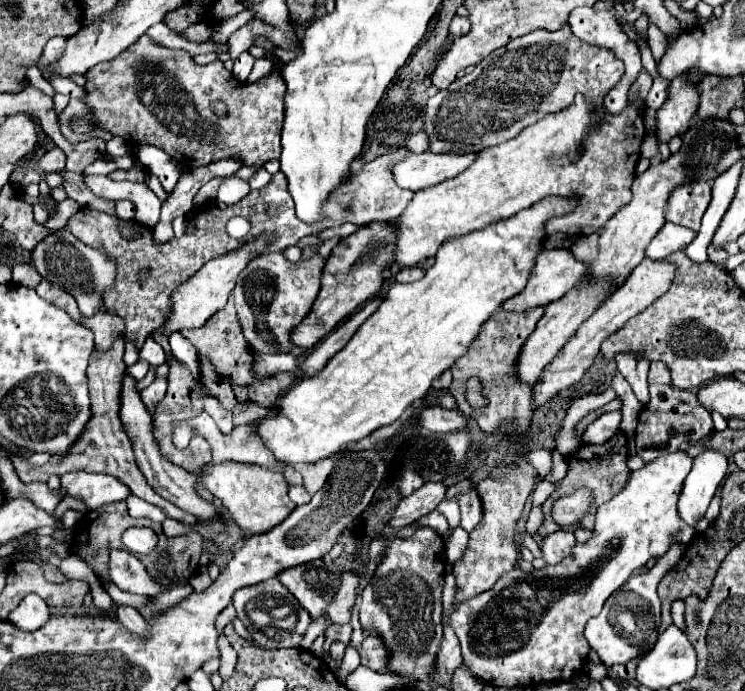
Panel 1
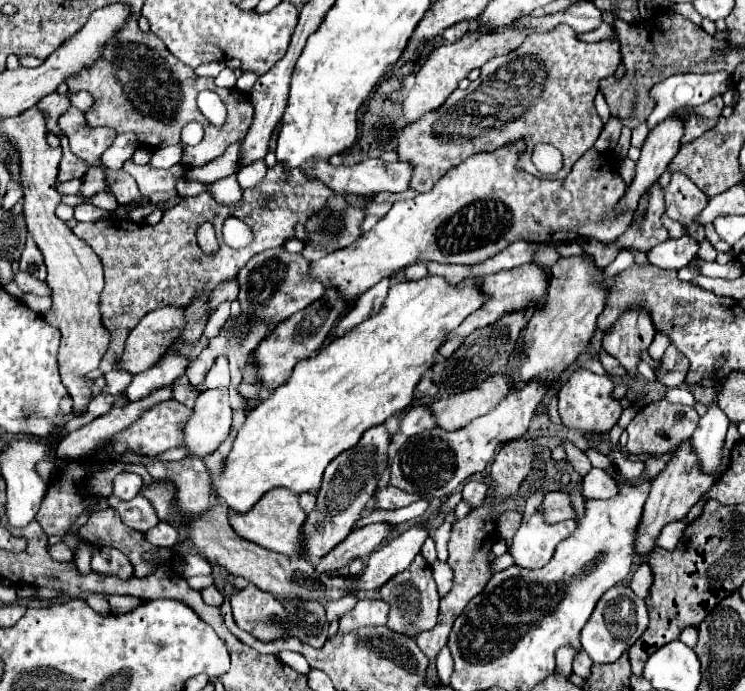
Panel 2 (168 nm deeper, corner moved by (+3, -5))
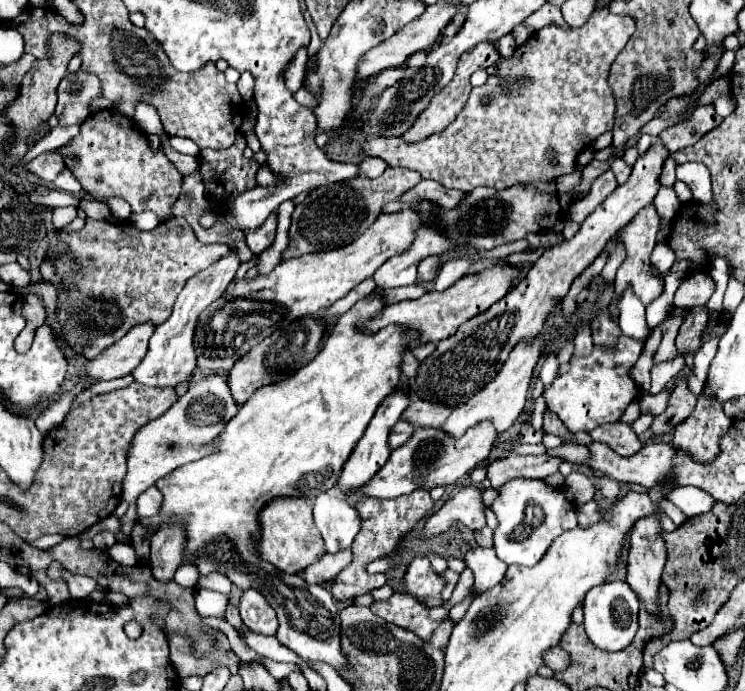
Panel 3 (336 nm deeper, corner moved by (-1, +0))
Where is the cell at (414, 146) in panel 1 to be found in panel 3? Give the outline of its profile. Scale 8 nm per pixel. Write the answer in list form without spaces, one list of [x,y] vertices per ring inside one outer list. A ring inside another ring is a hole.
[[[364,158],[360,162],[360,170],[362,170],[362,174],[366,178],[378,178],[378,176],[382,176],[382,172],[386,170],[386,166],[388,164],[384,164],[384,160],[380,160],[380,158]]]

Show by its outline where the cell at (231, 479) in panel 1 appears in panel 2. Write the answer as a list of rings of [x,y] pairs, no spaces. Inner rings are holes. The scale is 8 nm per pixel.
[[[274,489],[272,493],[266,493],[248,513],[232,513],[232,509],[228,509],[228,519],[232,529],[240,537],[276,553],[284,553],[290,557],[298,555],[300,527],[306,519],[306,513],[300,509],[296,495],[288,493],[288,489]]]

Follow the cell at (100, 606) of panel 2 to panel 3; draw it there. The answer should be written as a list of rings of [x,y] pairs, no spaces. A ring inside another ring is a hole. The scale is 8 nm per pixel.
[[[68,574],[66,576],[66,584],[68,584],[68,590],[70,590],[72,598],[86,598],[98,586],[98,582],[94,578],[76,576],[76,574]]]

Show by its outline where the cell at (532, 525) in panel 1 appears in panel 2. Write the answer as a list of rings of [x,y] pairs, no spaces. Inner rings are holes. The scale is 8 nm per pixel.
[[[566,489],[546,493],[538,511],[544,515],[544,519],[548,523],[558,523],[558,521],[574,517],[574,511],[570,507],[570,495],[568,495]]]

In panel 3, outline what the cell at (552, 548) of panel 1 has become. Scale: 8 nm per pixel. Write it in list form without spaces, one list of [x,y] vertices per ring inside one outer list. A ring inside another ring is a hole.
[[[510,480],[510,484],[504,484],[496,492],[496,500],[490,504],[490,510],[498,518],[498,526],[494,530],[494,550],[506,564],[534,566],[550,548],[554,538],[576,528],[576,506],[564,496],[562,488],[546,484],[546,480]]]

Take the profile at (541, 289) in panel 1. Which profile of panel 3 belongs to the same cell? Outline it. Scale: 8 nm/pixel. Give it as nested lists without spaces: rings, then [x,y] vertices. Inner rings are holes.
[[[496,262],[480,274],[460,278],[456,284],[452,284],[444,292],[426,292],[422,298],[416,298],[416,300],[402,300],[396,304],[388,304],[382,312],[378,312],[370,322],[362,324],[360,328],[364,332],[378,332],[380,328],[388,324],[398,324],[398,326],[416,330],[420,334],[416,340],[418,344],[426,344],[426,342],[436,344],[452,336],[464,322],[468,322],[476,314],[486,312],[486,308],[490,308],[496,300],[504,298],[510,292],[516,276],[518,276],[518,270],[514,266],[504,266]]]

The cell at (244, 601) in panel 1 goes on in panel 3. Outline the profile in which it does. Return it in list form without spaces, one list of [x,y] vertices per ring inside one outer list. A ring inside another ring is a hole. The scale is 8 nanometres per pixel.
[[[252,588],[242,594],[240,616],[242,616],[242,622],[250,630],[254,630],[258,634],[266,634],[266,636],[276,634],[276,626],[278,626],[276,612],[268,606],[264,596]]]

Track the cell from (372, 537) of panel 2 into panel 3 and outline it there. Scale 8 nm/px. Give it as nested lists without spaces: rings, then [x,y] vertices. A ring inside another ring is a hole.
[[[342,550],[338,554],[326,554],[324,558],[320,558],[316,564],[308,566],[304,570],[304,580],[308,584],[324,584],[334,580],[334,576],[346,568],[352,560],[352,552],[350,550]]]

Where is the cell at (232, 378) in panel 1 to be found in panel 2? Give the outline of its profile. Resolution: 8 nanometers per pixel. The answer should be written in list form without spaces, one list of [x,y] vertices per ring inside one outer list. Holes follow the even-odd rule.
[[[236,279],[234,281],[226,281],[226,283],[220,283],[212,293],[210,293],[210,301],[208,301],[208,315],[214,313],[214,309],[224,303],[224,301],[234,301],[238,297],[238,283]]]

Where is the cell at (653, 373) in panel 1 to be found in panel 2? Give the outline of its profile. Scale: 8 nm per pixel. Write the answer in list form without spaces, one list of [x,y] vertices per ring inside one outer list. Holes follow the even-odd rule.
[[[668,347],[660,359],[660,367],[656,371],[656,381],[666,387],[678,387],[684,383],[688,371],[688,359],[676,351],[676,347]]]

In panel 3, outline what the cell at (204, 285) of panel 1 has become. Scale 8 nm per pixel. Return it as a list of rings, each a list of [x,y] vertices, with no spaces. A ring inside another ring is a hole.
[[[138,324],[112,348],[106,348],[100,356],[86,362],[86,376],[94,382],[122,378],[144,360],[148,340],[152,336],[152,324]]]

